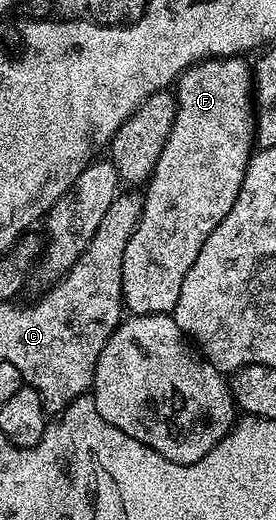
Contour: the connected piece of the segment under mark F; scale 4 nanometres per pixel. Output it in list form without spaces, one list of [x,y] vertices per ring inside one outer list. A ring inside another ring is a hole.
[[[244,57],[236,58],[207,58],[204,62],[197,62],[190,70],[185,70],[175,83],[175,97],[177,100],[177,115],[175,124],[171,124],[171,132],[167,136],[167,144],[163,144],[163,152],[159,152],[159,164],[155,164],[153,175],[149,177],[143,190],[141,215],[135,232],[131,232],[131,240],[127,240],[127,248],[123,252],[123,276],[121,277],[121,297],[123,306],[130,315],[134,314],[167,314],[173,311],[179,300],[179,288],[183,288],[183,276],[195,264],[195,256],[207,244],[207,236],[219,228],[219,220],[231,212],[231,204],[235,204],[235,196],[239,196],[239,188],[243,184],[245,170],[249,166],[249,159],[255,150],[255,74],[245,63]]]

